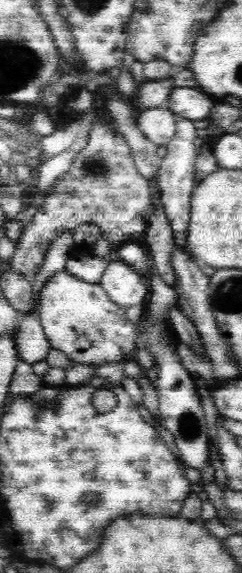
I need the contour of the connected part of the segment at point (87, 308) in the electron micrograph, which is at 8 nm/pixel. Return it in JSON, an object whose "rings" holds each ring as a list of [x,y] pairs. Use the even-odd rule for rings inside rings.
{"rings":[[[65,269],[48,277],[39,293],[40,323],[52,349],[66,353],[73,363],[101,366],[128,362],[135,351],[136,324],[126,318],[126,308],[109,299],[99,284],[82,281]]]}

